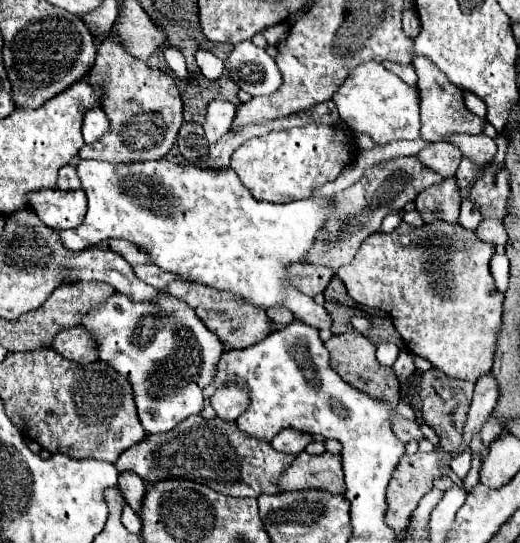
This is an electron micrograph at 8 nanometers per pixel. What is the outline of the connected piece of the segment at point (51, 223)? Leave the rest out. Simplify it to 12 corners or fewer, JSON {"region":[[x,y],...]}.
{"region":[[37,191],[33,209],[47,227],[85,219],[83,191]]}

